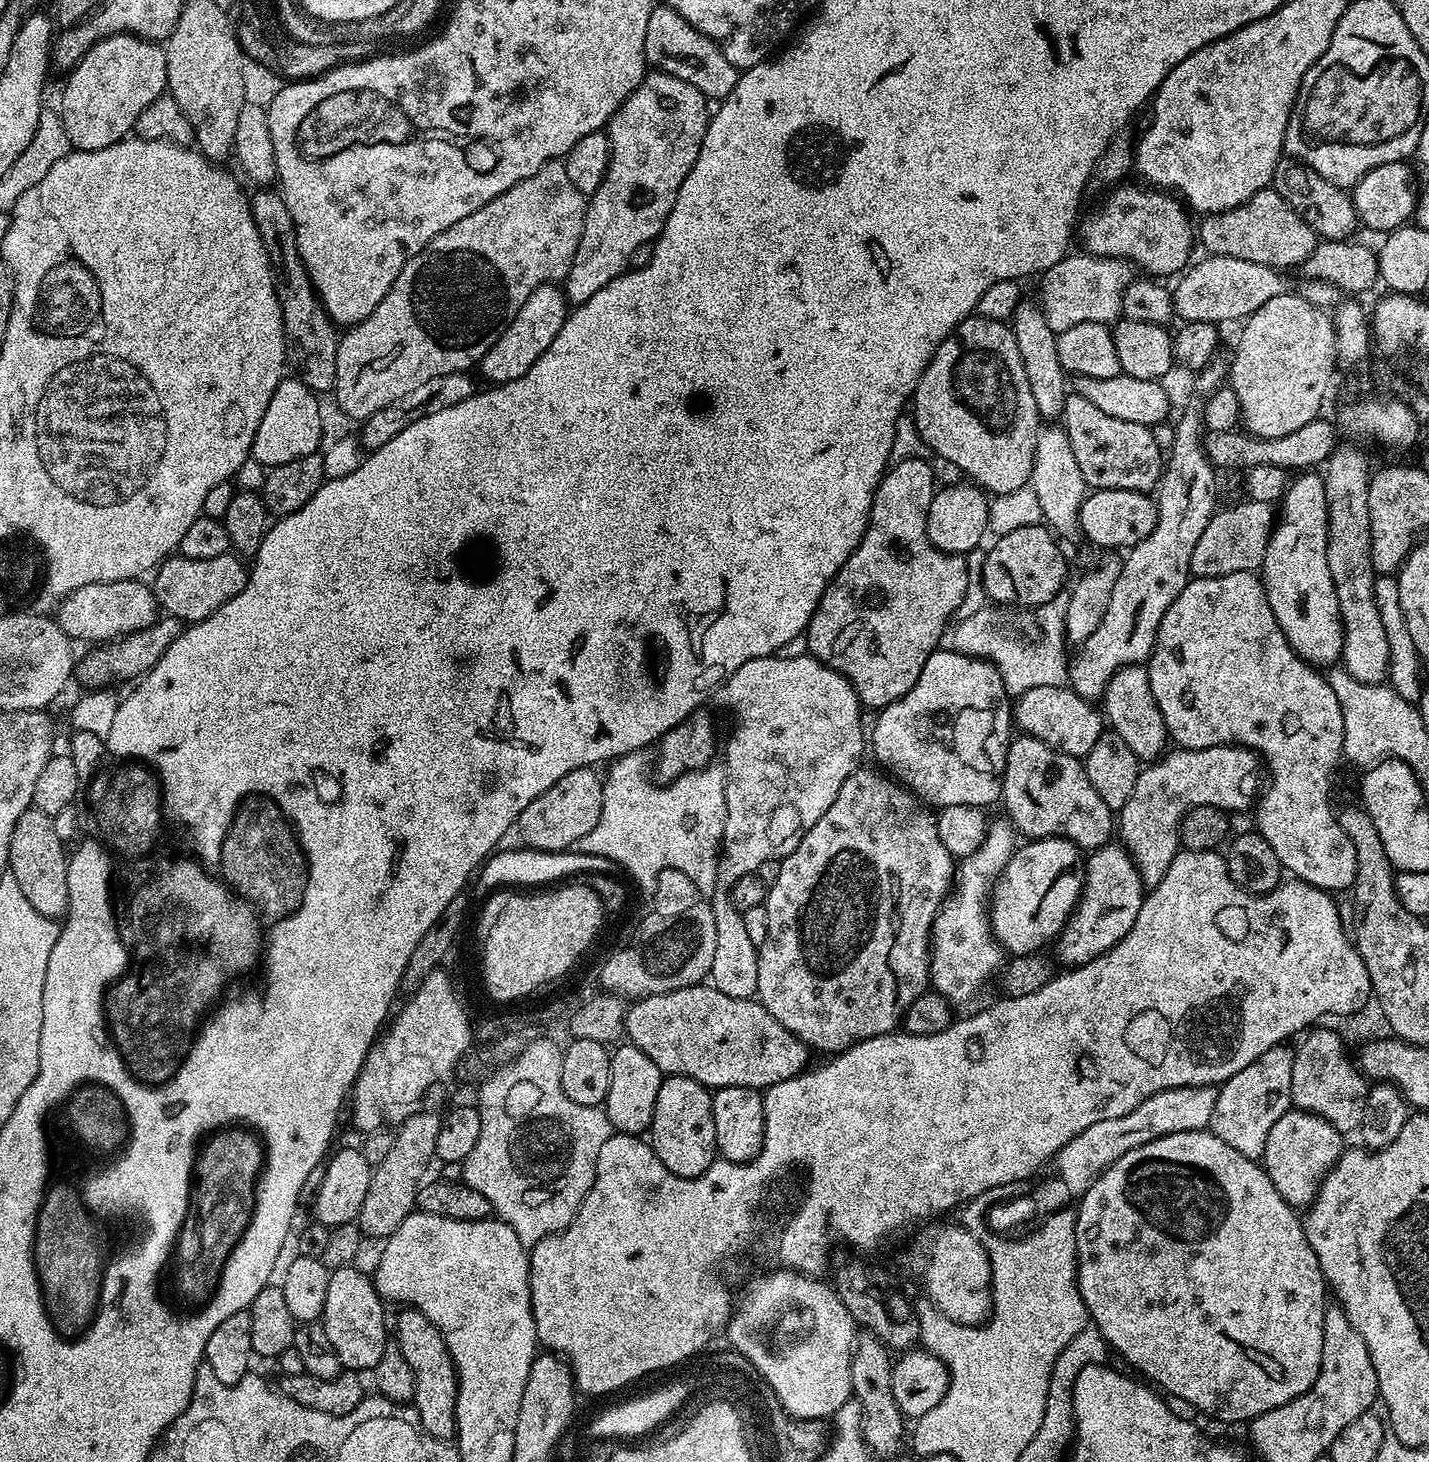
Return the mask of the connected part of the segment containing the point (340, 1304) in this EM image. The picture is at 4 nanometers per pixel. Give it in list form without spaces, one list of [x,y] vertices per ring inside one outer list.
[[[349,1266],[337,1268],[332,1272],[330,1286],[326,1290],[326,1306],[322,1323],[334,1351],[338,1353],[341,1365],[348,1370],[361,1370],[360,1368],[375,1369],[378,1361],[382,1358],[384,1347],[390,1343],[390,1328],[384,1325],[385,1301],[376,1293],[376,1286],[371,1275],[359,1272],[359,1267]]]

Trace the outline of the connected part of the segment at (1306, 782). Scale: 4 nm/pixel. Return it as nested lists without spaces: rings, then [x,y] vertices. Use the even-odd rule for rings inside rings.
[[[1235,572],[1225,576],[1197,576],[1189,579],[1188,584],[1170,602],[1162,622],[1158,626],[1156,641],[1152,647],[1152,655],[1146,661],[1148,677],[1150,678],[1150,690],[1154,690],[1154,702],[1158,702],[1158,710],[1162,710],[1164,725],[1168,731],[1171,743],[1180,748],[1209,748],[1219,744],[1238,744],[1242,748],[1251,748],[1257,756],[1261,757],[1266,765],[1266,776],[1272,781],[1267,781],[1266,787],[1261,791],[1255,805],[1256,812],[1255,831],[1260,833],[1266,842],[1270,842],[1274,854],[1278,854],[1280,867],[1285,873],[1299,878],[1306,884],[1312,884],[1315,888],[1321,888],[1324,892],[1339,894],[1347,893],[1356,883],[1357,859],[1354,858],[1354,842],[1342,830],[1339,819],[1332,816],[1332,800],[1328,797],[1328,791],[1332,788],[1332,775],[1336,772],[1340,760],[1344,756],[1343,718],[1342,709],[1338,704],[1337,695],[1328,684],[1327,679],[1313,665],[1306,660],[1301,660],[1295,650],[1286,642],[1286,634],[1278,626],[1274,618],[1274,610],[1270,610],[1270,602],[1266,598],[1266,590],[1261,577],[1256,572]]]

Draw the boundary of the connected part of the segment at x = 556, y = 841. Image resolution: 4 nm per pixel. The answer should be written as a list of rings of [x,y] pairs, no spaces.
[[[595,767],[570,770],[570,774],[562,774],[550,790],[538,794],[526,810],[522,810],[518,821],[520,836],[525,845],[538,851],[563,852],[571,849],[578,838],[586,838],[594,826],[598,826],[598,818],[602,815],[602,790],[604,782],[601,773]]]

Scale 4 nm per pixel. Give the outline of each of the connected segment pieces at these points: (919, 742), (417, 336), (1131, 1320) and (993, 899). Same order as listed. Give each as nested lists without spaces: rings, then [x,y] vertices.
[[[934,651],[926,658],[918,682],[910,686],[902,699],[879,709],[870,752],[876,755],[875,763],[886,770],[889,777],[895,778],[933,809],[946,806],[987,809],[988,804],[1000,800],[1008,745],[1014,732],[1014,704],[1006,694],[1002,674],[991,659],[944,651]]]
[[[552,160],[546,166],[542,166],[542,170],[538,170],[538,174],[530,174],[530,178],[522,178],[522,182],[518,182],[514,186],[510,186],[510,190],[498,194],[498,198],[486,202],[486,206],[474,210],[474,214],[469,214],[467,218],[462,218],[462,222],[454,222],[454,226],[442,230],[442,234],[435,236],[421,252],[414,254],[414,258],[410,258],[406,262],[406,266],[402,266],[402,274],[398,274],[398,278],[394,278],[394,286],[390,286],[386,298],[382,298],[382,302],[378,302],[378,306],[374,306],[370,315],[362,322],[351,325],[345,331],[348,333],[345,336],[343,333],[339,337],[336,346],[336,386],[334,389],[337,406],[350,419],[363,422],[370,418],[370,414],[374,414],[374,410],[398,402],[398,398],[410,394],[410,390],[422,386],[422,382],[426,382],[429,378],[438,378],[438,374],[454,374],[475,369],[479,365],[480,359],[486,354],[486,350],[490,350],[490,346],[494,346],[494,342],[498,342],[498,338],[506,330],[506,326],[512,321],[514,314],[518,314],[518,310],[522,310],[522,302],[526,302],[526,298],[530,298],[530,294],[534,294],[534,290],[538,290],[538,286],[563,282],[566,279],[570,266],[574,262],[574,254],[578,250],[578,242],[582,242],[584,219],[587,213],[586,198],[574,187],[574,182],[570,182],[563,163],[560,160]]]
[[[1210,1130],[1170,1134],[1154,1142],[1146,1142],[1146,1146],[1130,1150],[1130,1154],[1122,1154],[1118,1162],[1101,1172],[1099,1178],[1084,1191],[1074,1211],[1076,1285],[1082,1294],[1082,1302],[1091,1323],[1100,1331],[1109,1349],[1117,1352],[1130,1367],[1137,1368],[1145,1381],[1151,1382],[1169,1397],[1177,1396],[1190,1407],[1228,1424],[1236,1424],[1239,1420],[1250,1422],[1266,1410],[1274,1410],[1310,1390],[1318,1378],[1322,1362],[1326,1281],[1314,1250],[1310,1250],[1310,1242],[1306,1242],[1297,1209],[1287,1204],[1278,1190],[1274,1190],[1274,1182],[1270,1182],[1257,1161],[1238,1154],[1234,1146],[1226,1146],[1226,1142]]]
[[[1047,836],[1045,840],[1028,840],[1017,847],[1010,862],[992,885],[988,910],[992,934],[1005,953],[1012,956],[1031,956],[1039,953],[1043,944],[1051,945],[1059,937],[1065,922],[1072,917],[1072,911],[1080,900],[1080,891],[1084,885],[1084,866],[1081,849],[1060,836]]]

